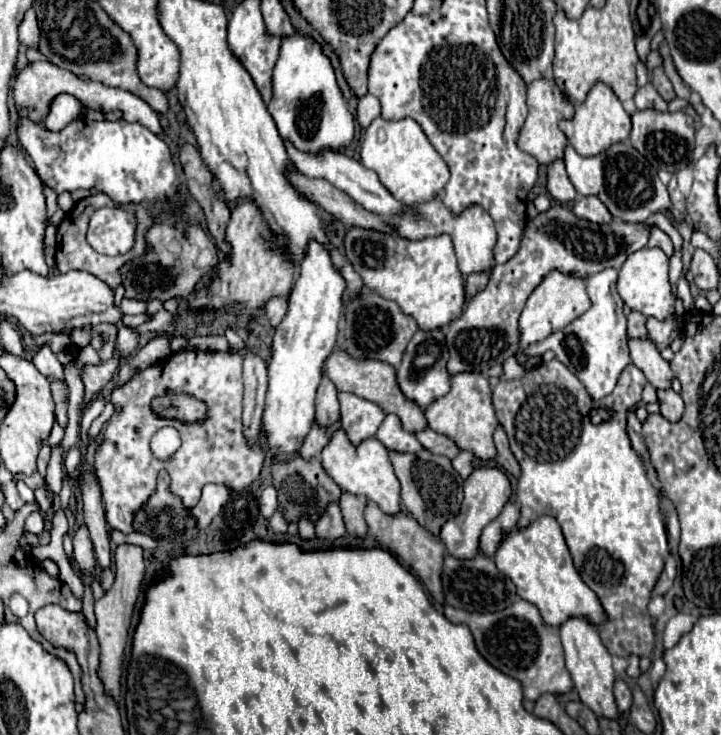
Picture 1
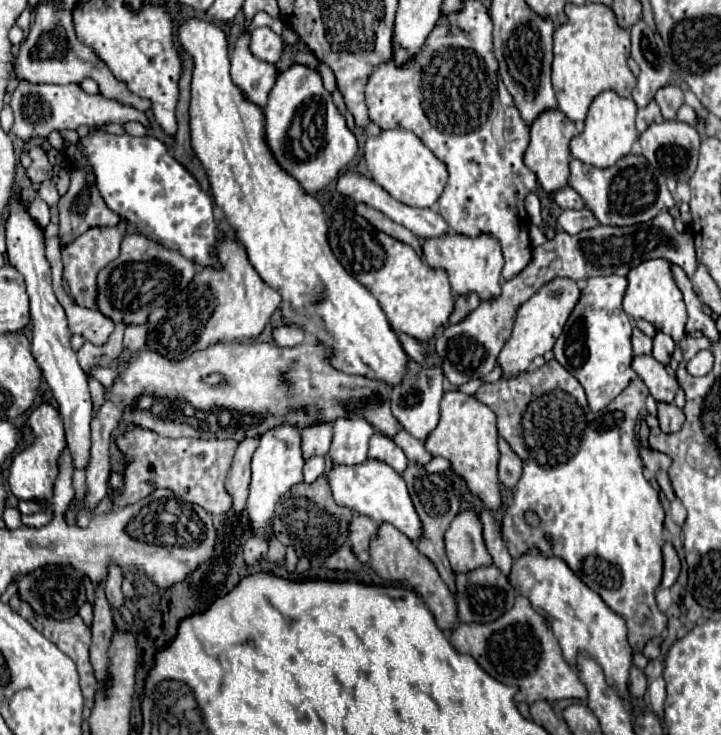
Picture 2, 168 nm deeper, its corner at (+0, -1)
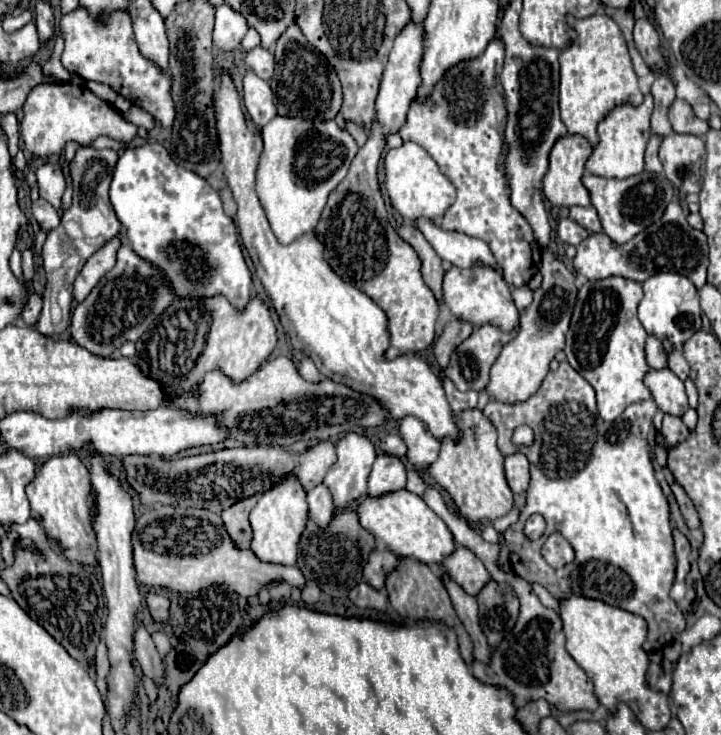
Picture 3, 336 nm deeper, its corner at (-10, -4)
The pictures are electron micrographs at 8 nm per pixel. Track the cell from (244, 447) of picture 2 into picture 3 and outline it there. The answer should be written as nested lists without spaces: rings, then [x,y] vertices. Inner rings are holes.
[[[243,498],[243,502],[235,502],[227,510],[223,510],[223,522],[227,532],[231,534],[233,542],[239,548],[249,548],[251,542],[251,526],[249,526],[249,512],[257,504],[257,498]]]

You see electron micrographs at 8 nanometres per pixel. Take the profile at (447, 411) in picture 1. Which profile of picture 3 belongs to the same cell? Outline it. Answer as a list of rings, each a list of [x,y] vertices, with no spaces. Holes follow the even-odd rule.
[[[471,408],[455,414],[455,424],[463,438],[459,438],[459,442],[445,438],[439,458],[429,466],[429,472],[451,494],[459,512],[477,528],[483,522],[505,516],[513,508],[513,492],[505,480],[503,454],[497,448],[497,430],[491,420],[479,408]]]

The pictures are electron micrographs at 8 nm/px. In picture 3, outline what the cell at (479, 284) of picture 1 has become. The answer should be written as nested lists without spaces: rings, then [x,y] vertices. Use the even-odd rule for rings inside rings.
[[[457,318],[449,320],[449,322],[443,326],[443,330],[441,330],[441,334],[439,334],[439,338],[435,340],[435,346],[433,346],[435,356],[437,356],[437,362],[439,362],[441,368],[447,366],[453,348],[455,348],[457,344],[461,344],[471,332],[473,332],[471,322],[463,322],[463,320],[457,320]]]

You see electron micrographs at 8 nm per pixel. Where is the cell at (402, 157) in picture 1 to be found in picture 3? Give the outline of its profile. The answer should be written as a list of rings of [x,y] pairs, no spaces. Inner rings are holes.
[[[403,142],[399,148],[391,148],[385,154],[385,188],[389,192],[393,208],[405,220],[417,220],[419,216],[427,216],[431,220],[443,216],[447,208],[455,202],[455,186],[441,172],[439,164],[423,150],[423,146],[415,142]]]

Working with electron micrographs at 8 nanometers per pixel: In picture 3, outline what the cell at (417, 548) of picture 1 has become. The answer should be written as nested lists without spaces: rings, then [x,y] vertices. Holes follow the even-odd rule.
[[[401,558],[399,560],[399,566],[395,570],[391,570],[387,574],[387,580],[385,580],[385,586],[387,586],[387,592],[389,592],[389,602],[391,606],[401,614],[401,616],[409,616],[409,618],[429,618],[429,620],[443,620],[445,624],[453,626],[453,630],[457,632],[457,642],[459,642],[459,652],[463,656],[463,660],[467,664],[473,662],[473,646],[471,646],[471,638],[469,634],[465,632],[463,624],[459,622],[455,610],[453,610],[453,604],[449,600],[449,594],[441,582],[441,578],[423,562],[415,560],[415,558]]]

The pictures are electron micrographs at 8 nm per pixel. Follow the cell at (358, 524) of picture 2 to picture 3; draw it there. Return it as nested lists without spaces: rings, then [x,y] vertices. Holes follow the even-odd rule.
[[[375,548],[371,550],[371,558],[367,560],[367,566],[363,568],[363,578],[373,586],[373,588],[383,588],[385,586],[385,576],[389,570],[397,566],[399,558],[387,550],[387,548]]]

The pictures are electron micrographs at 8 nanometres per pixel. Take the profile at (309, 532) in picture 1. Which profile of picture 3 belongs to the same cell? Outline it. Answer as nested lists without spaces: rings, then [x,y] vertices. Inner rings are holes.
[[[305,582],[305,586],[303,586],[303,602],[315,604],[319,598],[321,598],[319,586],[315,586],[315,582]]]

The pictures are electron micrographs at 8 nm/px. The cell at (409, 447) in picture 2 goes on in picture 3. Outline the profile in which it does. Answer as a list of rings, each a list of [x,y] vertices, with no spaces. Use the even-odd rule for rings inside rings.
[[[387,434],[385,438],[381,438],[381,450],[399,458],[407,456],[407,444],[399,434]]]

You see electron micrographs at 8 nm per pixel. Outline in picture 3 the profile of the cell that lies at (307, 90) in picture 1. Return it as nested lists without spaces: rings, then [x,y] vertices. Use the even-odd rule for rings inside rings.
[[[275,116],[267,126],[261,128],[261,136],[263,136],[265,148],[257,168],[257,194],[277,240],[281,244],[289,244],[301,234],[315,230],[321,218],[323,206],[327,204],[329,192],[345,178],[351,166],[351,160],[359,152],[359,146],[345,128],[339,128],[335,120],[325,120],[323,116],[317,116],[317,118]]]

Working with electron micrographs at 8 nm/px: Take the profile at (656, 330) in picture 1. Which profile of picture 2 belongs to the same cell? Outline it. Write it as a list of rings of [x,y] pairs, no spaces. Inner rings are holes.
[[[657,331],[657,335],[653,337],[653,357],[655,357],[659,363],[669,365],[671,355],[673,355],[673,349],[675,349],[675,341],[673,341],[669,335]]]

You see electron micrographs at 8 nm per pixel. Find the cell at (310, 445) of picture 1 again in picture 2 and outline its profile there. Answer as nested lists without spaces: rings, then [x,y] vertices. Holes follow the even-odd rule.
[[[323,457],[309,459],[309,463],[305,463],[305,467],[303,467],[303,481],[315,483],[323,473],[325,473],[325,459]]]

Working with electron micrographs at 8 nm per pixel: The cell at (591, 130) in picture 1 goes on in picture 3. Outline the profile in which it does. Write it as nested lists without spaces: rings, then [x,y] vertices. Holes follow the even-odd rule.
[[[651,94],[645,96],[643,104],[619,104],[615,106],[601,122],[599,122],[599,142],[595,144],[585,168],[595,176],[605,178],[629,178],[643,170],[643,152],[647,146],[647,132],[649,132],[649,118],[653,112],[653,98]]]

